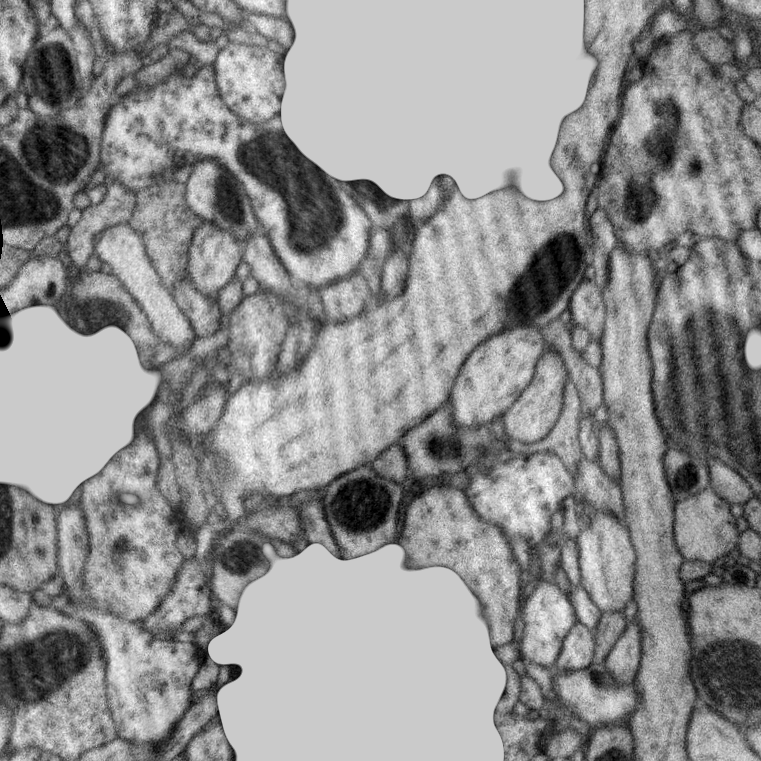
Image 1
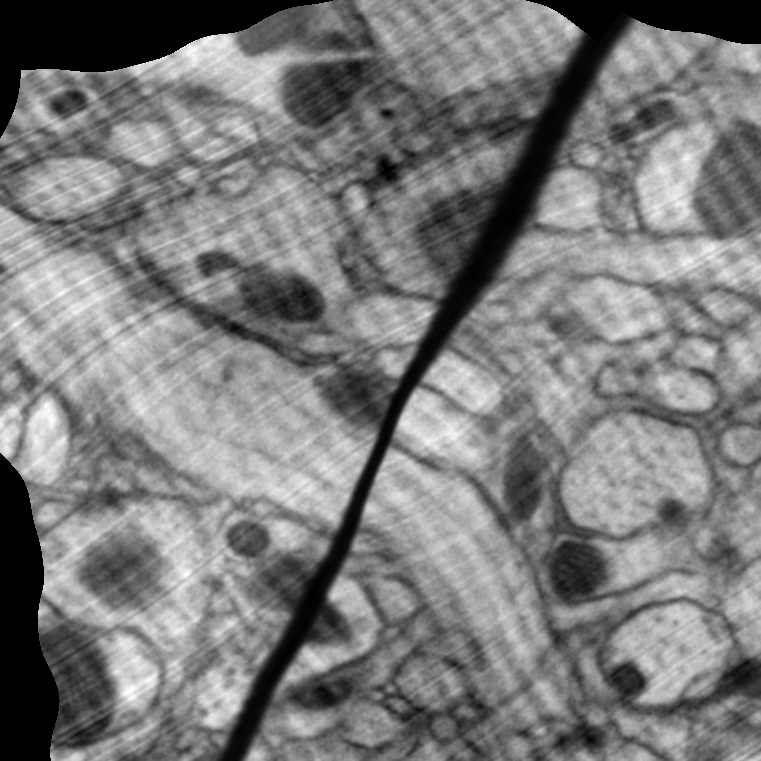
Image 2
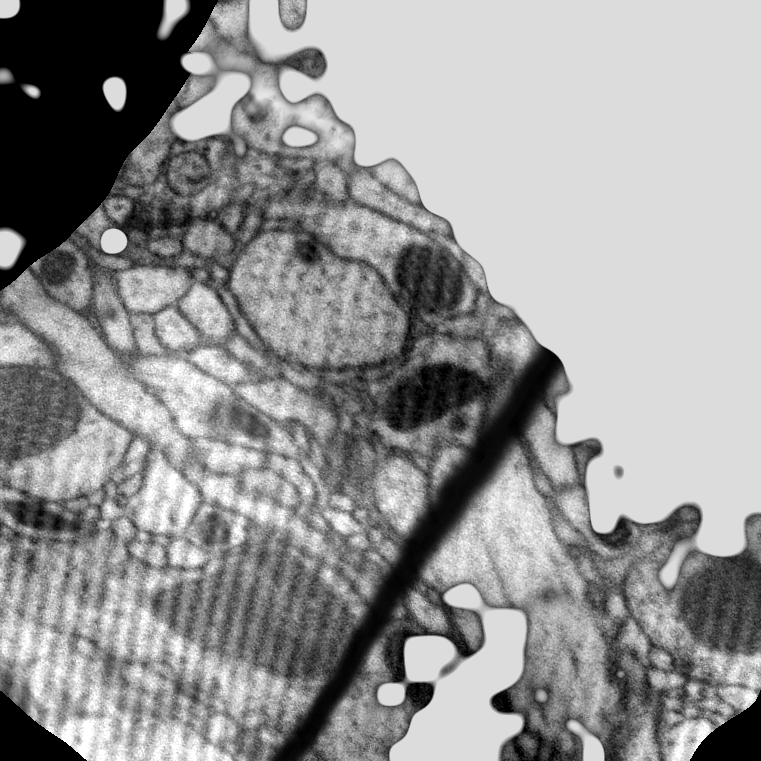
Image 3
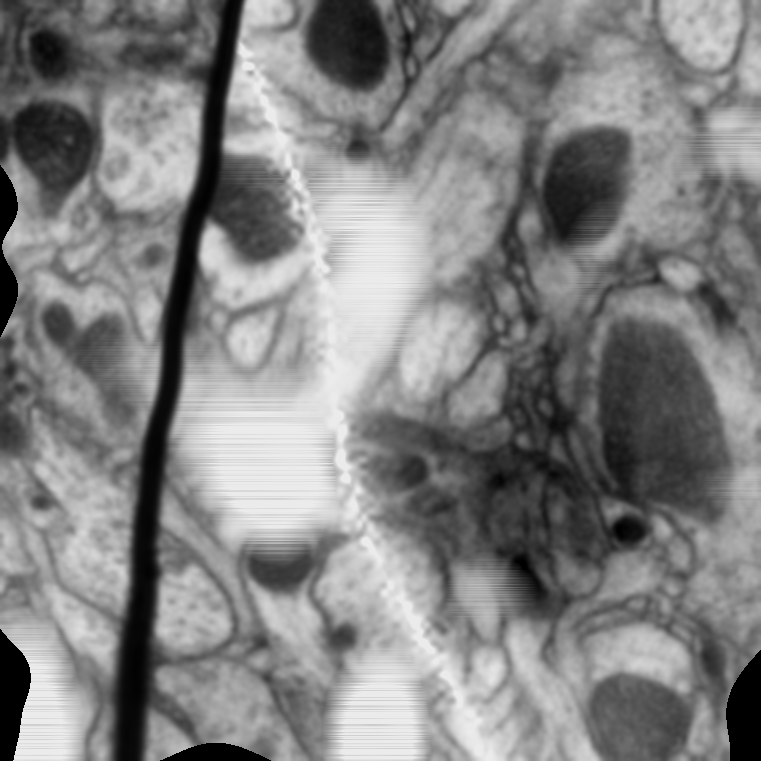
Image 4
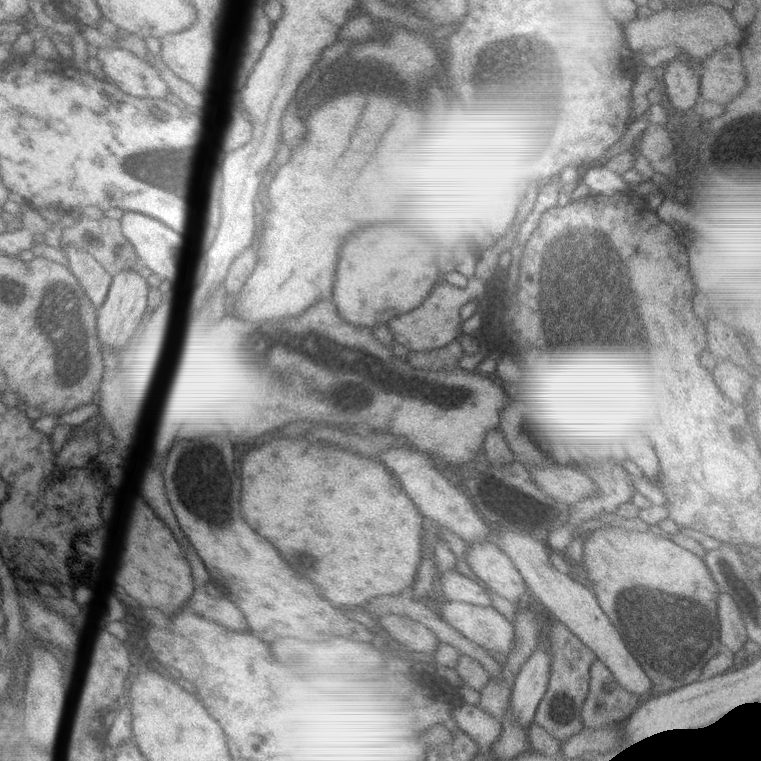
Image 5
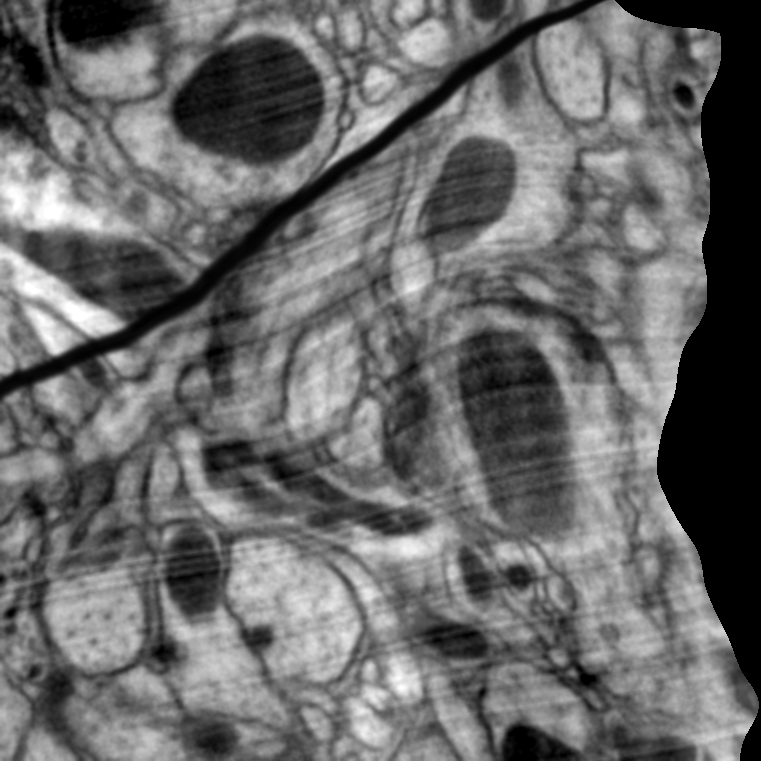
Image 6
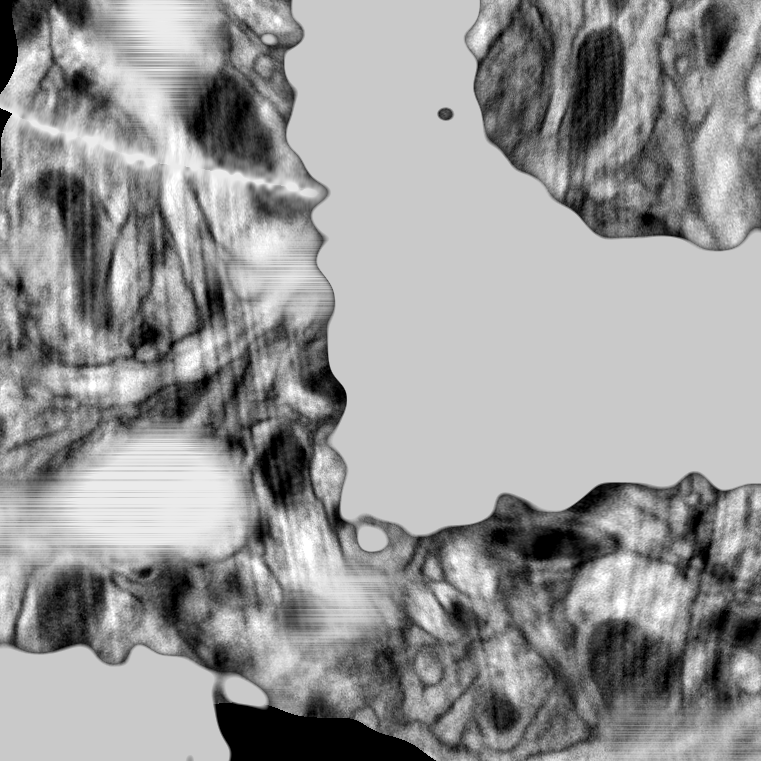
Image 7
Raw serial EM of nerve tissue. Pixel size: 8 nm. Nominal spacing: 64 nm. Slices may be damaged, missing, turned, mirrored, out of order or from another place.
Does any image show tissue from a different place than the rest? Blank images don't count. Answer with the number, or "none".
none

